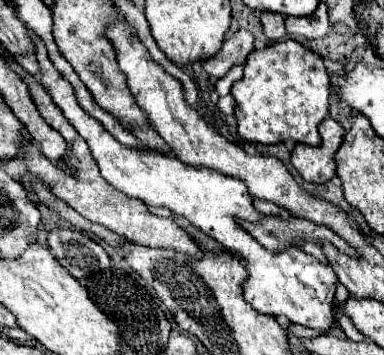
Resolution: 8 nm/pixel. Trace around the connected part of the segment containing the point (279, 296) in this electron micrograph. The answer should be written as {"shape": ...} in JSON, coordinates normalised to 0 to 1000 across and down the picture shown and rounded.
{"shape":[[[91,99],[81,104],[96,132],[96,166],[112,206],[102,234],[128,256],[128,268],[154,296],[154,307],[180,335],[180,346],[201,363],[201,375],[227,397],[263,476],[263,493],[299,532],[320,538],[336,555],[357,555],[383,577],[435,583],[445,600],[482,611],[492,628],[518,639],[534,662],[544,662],[586,701],[643,735],[643,786],[633,792],[633,831],[638,848],[654,854],[654,865],[664,865],[669,876],[711,893],[747,893],[773,915],[794,915],[836,932],[852,932],[872,910],[872,882],[862,854],[872,842],[878,775],[867,769],[862,746],[836,746],[820,724],[789,713],[773,690],[753,690],[732,707],[701,707],[685,690],[674,690],[674,679],[617,628],[622,617],[680,623],[690,611],[659,583],[654,549],[633,510],[586,499],[565,482],[508,476],[497,465],[471,459],[451,437],[362,425],[310,408],[310,397],[294,392],[253,335],[242,335],[227,313],[206,301],[185,234],[148,206],[148,194],[122,161],[112,121]]]}

